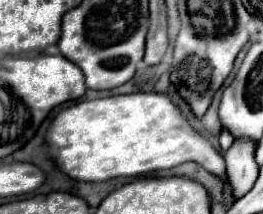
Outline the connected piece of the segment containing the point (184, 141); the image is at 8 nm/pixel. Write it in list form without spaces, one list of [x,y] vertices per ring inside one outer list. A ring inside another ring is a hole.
[[[138,92],[100,100],[82,100],[58,112],[46,130],[44,142],[60,148],[52,160],[56,168],[72,180],[104,182],[120,176],[146,176],[150,172],[170,170],[190,160],[202,164],[210,174],[220,176],[220,180],[228,180],[224,158],[204,136],[190,128],[166,94]]]

